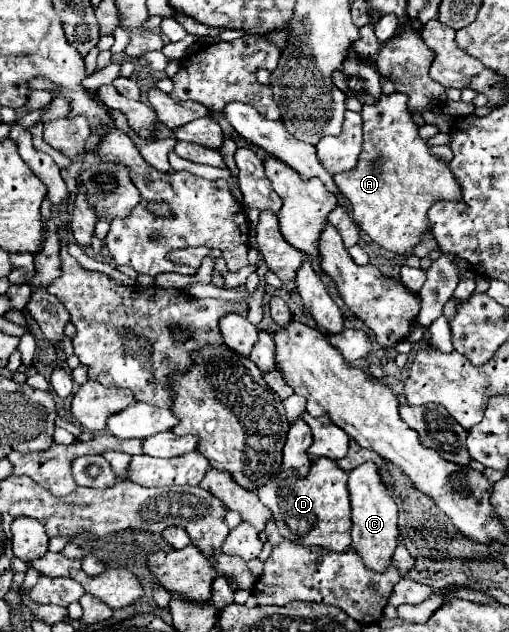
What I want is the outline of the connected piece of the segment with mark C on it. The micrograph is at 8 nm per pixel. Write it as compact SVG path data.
M372 462L362 464L350 472L348 490L352 500L352 548L362 556L366 568L374 572L384 572L390 566L392 554L398 546L396 502L392 500L388 488L382 484L378 468Z

